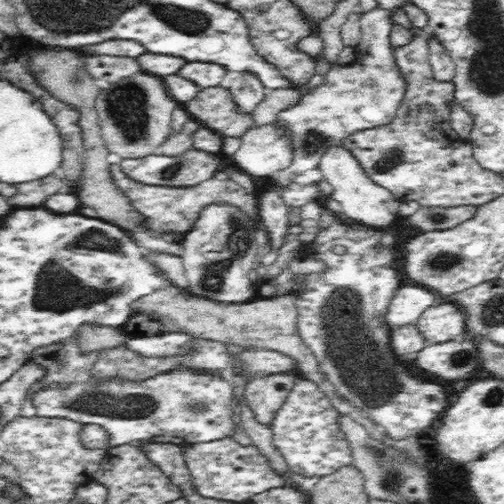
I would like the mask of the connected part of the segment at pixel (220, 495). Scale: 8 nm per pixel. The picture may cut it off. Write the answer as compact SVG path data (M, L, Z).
M230 435L210 442L182 444L180 452L198 492L206 498L229 503L248 503L257 494L284 484L284 479L272 471L254 445L242 446Z

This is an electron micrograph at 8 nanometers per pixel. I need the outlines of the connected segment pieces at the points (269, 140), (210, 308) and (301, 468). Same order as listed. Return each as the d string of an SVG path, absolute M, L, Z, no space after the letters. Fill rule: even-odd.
M278 125L253 126L239 139L240 146L230 160L248 176L269 178L291 163L292 149L288 146L288 138L278 135Z
M167 286L136 302L133 313L140 309L159 312L166 320L169 332L187 332L195 338L222 342L231 348L259 346L265 350L283 352L298 361L304 361L313 354L313 350L300 336L299 307L292 294L270 300L254 298L246 302L224 302Z
M304 379L293 388L293 392L284 402L282 410L276 415L271 432L274 444L282 452L290 471L306 478L310 476L332 475L352 464L351 449L344 441L337 424L339 413L313 381Z

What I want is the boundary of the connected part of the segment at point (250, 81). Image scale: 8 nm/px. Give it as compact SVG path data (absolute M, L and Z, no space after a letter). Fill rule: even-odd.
M226 71L218 86L232 95L236 115L252 117L267 95L267 90L260 80L243 72Z

